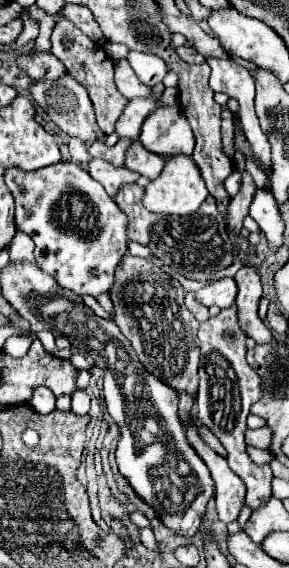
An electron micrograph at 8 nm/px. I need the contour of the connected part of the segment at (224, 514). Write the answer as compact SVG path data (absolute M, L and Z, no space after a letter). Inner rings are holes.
M192 420L186 426L186 436L188 442L194 446L194 450L198 452L198 456L206 462L214 482L216 482L216 508L218 508L218 518L222 522L232 522L238 518L242 504L244 504L244 496L246 496L246 486L244 482L230 470L228 462L216 454L200 436L200 428L196 424L196 420Z

